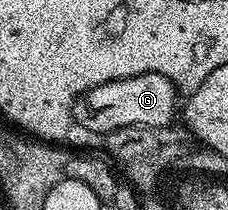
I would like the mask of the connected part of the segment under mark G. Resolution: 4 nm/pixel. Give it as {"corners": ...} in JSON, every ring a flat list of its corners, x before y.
{"corners":[[143,73,135,77,127,77,119,81,107,81,103,85,95,85,86,95,78,97,77,102,73,104,73,118,76,126,82,127,85,131,90,131,93,135,104,137,112,133,115,129,124,127,148,127,150,129,162,129,173,118,179,115,179,99,177,103,179,89,174,83,155,73]]}

